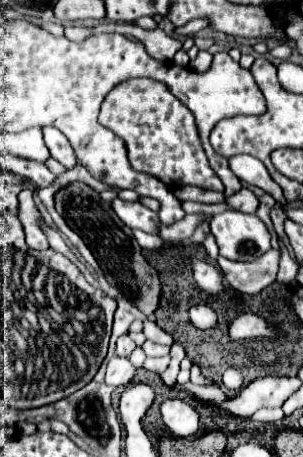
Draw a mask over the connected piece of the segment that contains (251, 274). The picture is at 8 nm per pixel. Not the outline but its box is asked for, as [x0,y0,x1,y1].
[218,249,280,295]

